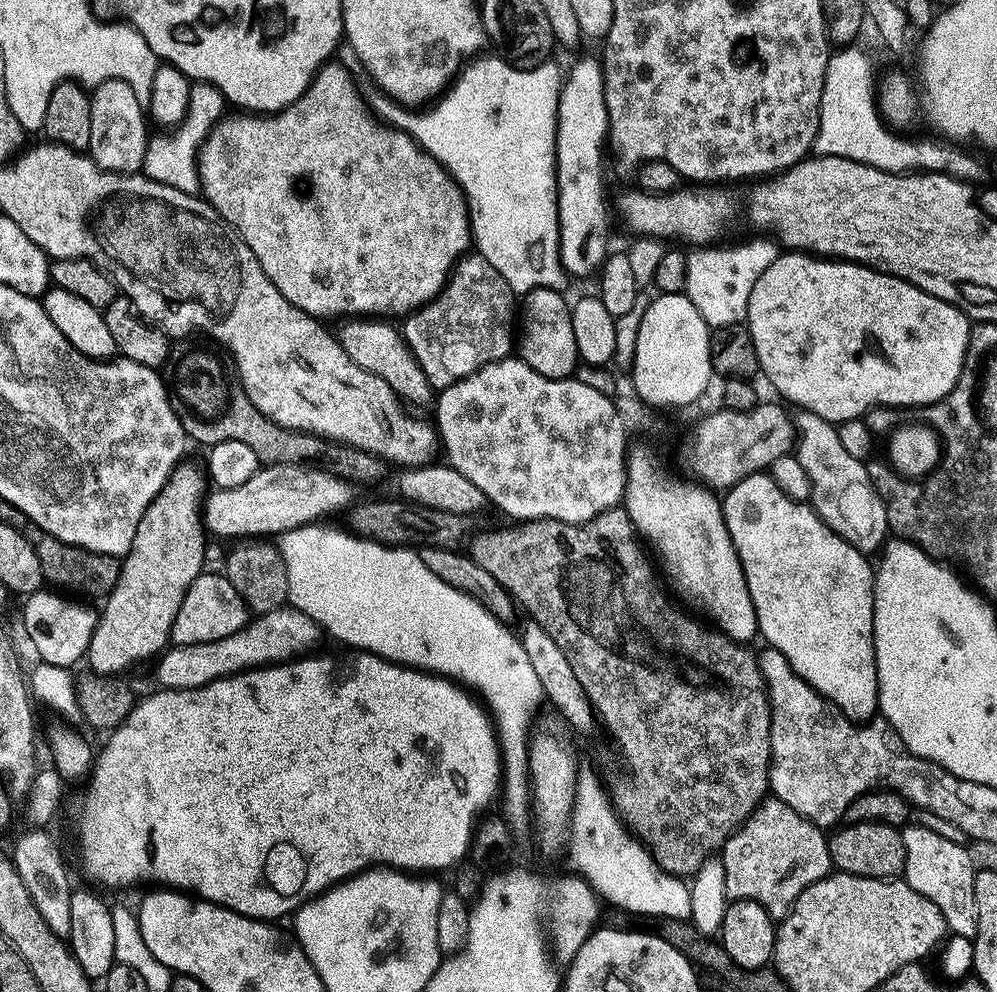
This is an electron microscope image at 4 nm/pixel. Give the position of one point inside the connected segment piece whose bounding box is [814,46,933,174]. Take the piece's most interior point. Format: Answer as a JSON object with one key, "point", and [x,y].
{"point":[851,126]}

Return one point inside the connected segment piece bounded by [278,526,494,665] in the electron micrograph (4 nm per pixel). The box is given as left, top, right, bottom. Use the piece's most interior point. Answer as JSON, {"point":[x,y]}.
{"point":[384,601]}

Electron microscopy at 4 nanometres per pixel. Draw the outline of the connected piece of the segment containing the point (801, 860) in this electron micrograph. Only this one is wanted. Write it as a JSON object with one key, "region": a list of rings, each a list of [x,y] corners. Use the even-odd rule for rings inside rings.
{"region":[[[769,798],[757,808],[754,815],[726,841],[722,849],[722,859],[726,870],[726,890],[729,901],[753,900],[771,914],[773,920],[782,922],[792,913],[792,907],[802,898],[802,894],[819,880],[833,875],[834,865],[830,854],[830,840],[825,829],[811,824],[802,814],[790,810],[786,802]]]}

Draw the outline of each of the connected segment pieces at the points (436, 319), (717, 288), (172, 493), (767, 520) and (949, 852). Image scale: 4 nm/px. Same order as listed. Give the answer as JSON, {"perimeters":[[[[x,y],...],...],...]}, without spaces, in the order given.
{"perimeters":[[[[470,254],[452,269],[452,276],[448,280],[448,285],[440,291],[440,297],[437,300],[431,300],[425,308],[420,308],[403,321],[402,335],[405,342],[408,343],[408,349],[416,355],[416,360],[422,366],[428,381],[432,383],[433,389],[443,390],[449,388],[474,374],[478,374],[486,366],[507,360],[513,355],[514,349],[518,344],[518,293],[508,285],[506,278],[502,278],[502,274],[498,274],[498,270],[494,270],[494,266],[490,266],[490,262],[486,262],[478,254]]],[[[771,239],[768,240],[752,240],[749,244],[736,244],[733,248],[700,246],[693,251],[696,253],[688,256],[686,295],[690,302],[694,302],[698,314],[702,314],[709,328],[729,328],[747,321],[750,294],[754,294],[758,278],[762,278],[762,274],[766,274],[766,270],[770,270],[782,255],[781,249]]],[[[196,468],[178,469],[169,478],[168,485],[155,493],[157,496],[154,496],[148,509],[135,525],[137,528],[132,536],[132,549],[122,560],[120,581],[112,595],[107,597],[105,604],[108,605],[104,608],[104,616],[102,612],[96,633],[88,647],[86,664],[92,667],[89,669],[95,675],[109,678],[123,677],[125,675],[123,672],[130,671],[135,664],[140,664],[151,656],[159,657],[169,647],[178,610],[182,610],[182,602],[186,602],[190,586],[194,586],[196,579],[205,571],[204,555],[208,552],[209,537],[206,535],[202,513],[210,484],[205,473],[201,469],[200,472]]],[[[761,474],[743,480],[738,487],[727,493],[722,500],[726,526],[730,530],[730,538],[736,547],[738,558],[742,562],[742,570],[750,586],[750,598],[756,607],[759,635],[768,639],[767,643],[777,648],[794,666],[794,670],[820,696],[824,696],[838,710],[847,714],[853,722],[867,722],[877,715],[880,706],[880,683],[878,682],[878,666],[876,665],[876,586],[874,583],[874,568],[868,565],[869,557],[860,552],[853,544],[848,544],[836,532],[829,530],[820,519],[819,514],[807,503],[792,500],[772,480],[771,475]]],[[[908,826],[902,832],[906,846],[906,866],[903,875],[906,883],[918,894],[930,898],[948,923],[949,933],[975,941],[978,934],[978,902],[974,894],[977,865],[972,865],[972,856],[960,844],[932,828]]]]}

